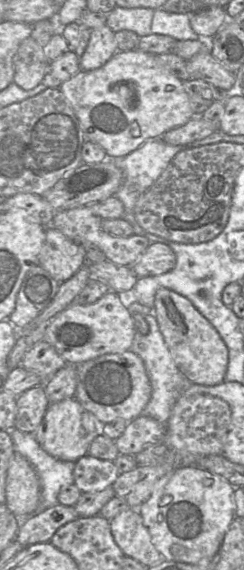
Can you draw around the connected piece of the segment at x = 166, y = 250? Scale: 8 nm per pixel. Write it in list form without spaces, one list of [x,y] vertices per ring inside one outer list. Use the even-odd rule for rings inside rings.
[[[151,243],[140,258],[128,267],[138,278],[143,278],[165,274],[176,266],[176,262],[176,254],[168,245]]]

